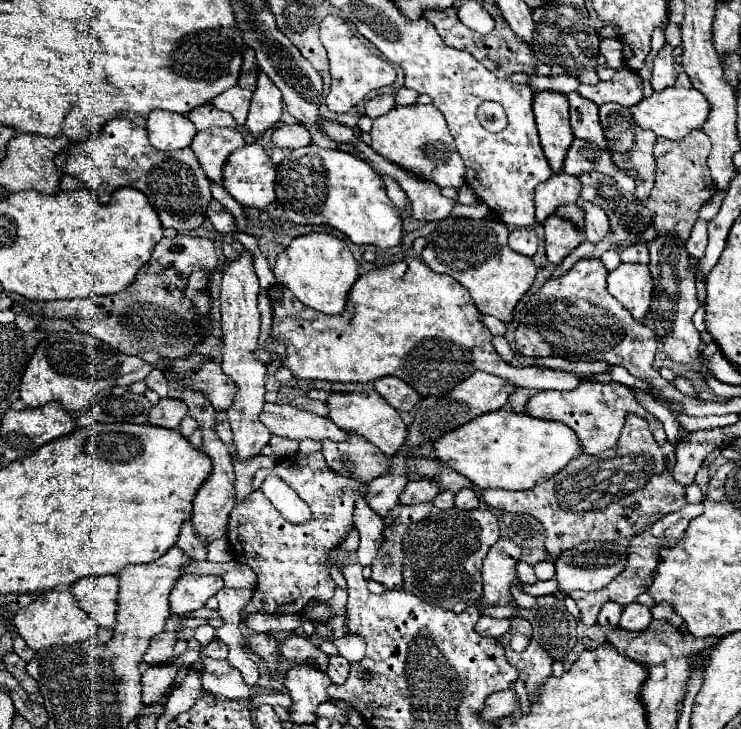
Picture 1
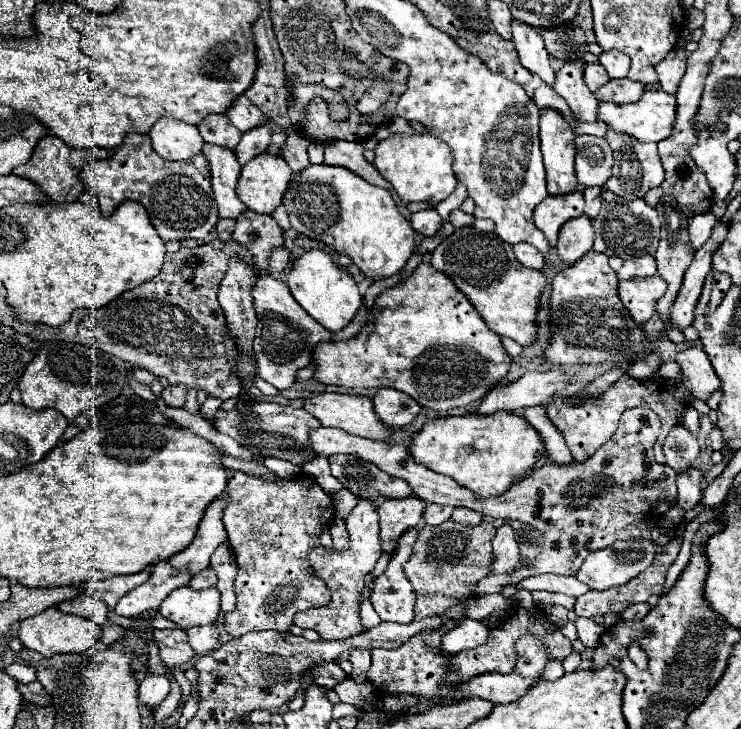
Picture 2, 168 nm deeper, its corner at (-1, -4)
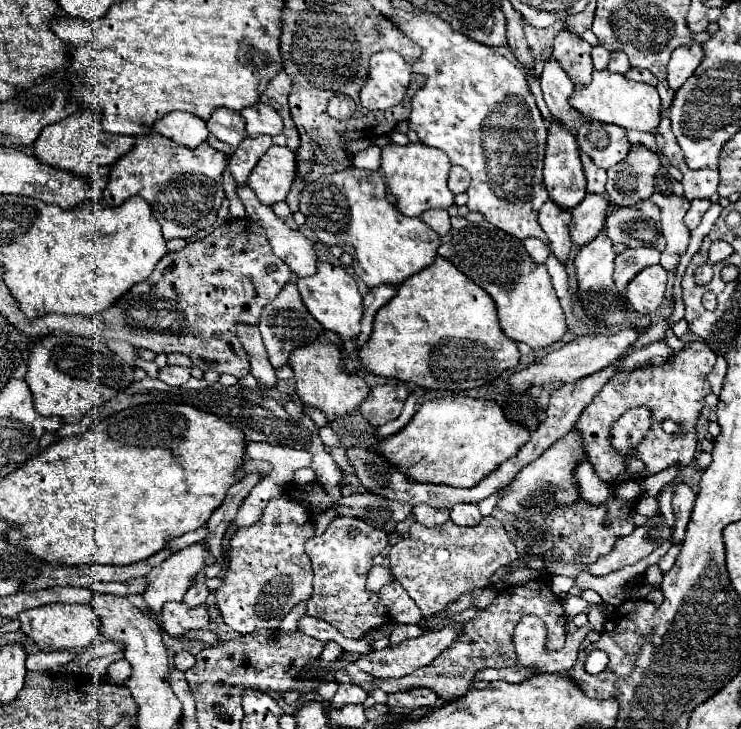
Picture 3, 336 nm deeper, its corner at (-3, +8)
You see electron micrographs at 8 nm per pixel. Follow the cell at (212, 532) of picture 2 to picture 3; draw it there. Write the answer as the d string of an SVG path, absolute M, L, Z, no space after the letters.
M203 542L177 550L169 560L151 568L147 574L147 590L143 600L151 614L159 614L165 602L181 602L191 576L199 574L209 560L209 550Z

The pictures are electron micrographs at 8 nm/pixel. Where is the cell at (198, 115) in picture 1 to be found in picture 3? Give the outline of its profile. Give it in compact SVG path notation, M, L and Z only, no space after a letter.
M217 108L207 122L207 128L213 136L231 146L239 146L247 138L243 116L239 112L231 112L229 108Z

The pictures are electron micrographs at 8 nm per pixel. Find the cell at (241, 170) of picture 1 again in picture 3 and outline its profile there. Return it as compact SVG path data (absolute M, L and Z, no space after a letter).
M271 146L249 176L249 188L255 196L273 206L283 202L295 178L295 154L285 146Z

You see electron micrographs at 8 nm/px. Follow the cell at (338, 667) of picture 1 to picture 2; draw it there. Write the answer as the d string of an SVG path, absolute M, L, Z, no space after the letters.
M347 676L341 684L337 684L333 688L339 698L345 702L345 704L359 704L359 706L365 706L369 702L373 702L377 698L377 694L373 692L371 684L365 682L365 684L357 684L351 676Z

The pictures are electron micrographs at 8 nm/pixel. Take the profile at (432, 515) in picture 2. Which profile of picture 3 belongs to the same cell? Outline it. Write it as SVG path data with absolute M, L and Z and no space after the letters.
M419 504L413 508L413 518L415 522L433 528L449 520L449 512L435 512L435 508L427 508L427 504Z

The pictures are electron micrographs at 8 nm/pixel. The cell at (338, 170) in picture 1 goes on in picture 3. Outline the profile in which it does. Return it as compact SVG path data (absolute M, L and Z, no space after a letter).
M349 168L323 176L323 180L305 188L299 210L307 216L307 226L319 242L337 244L353 256L353 270L369 288L379 284L399 286L437 258L441 236L421 218L407 218L385 200L385 182L379 172Z

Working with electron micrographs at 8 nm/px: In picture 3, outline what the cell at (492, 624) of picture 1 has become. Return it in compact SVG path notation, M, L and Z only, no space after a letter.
M449 624L439 632L423 632L417 640L405 640L395 648L385 648L385 650L375 650L367 656L359 656L359 660L355 662L363 672L377 676L377 678L403 678L411 672L415 672L421 666L431 664L445 648L449 648L449 644L455 640L455 634L459 634L459 624Z

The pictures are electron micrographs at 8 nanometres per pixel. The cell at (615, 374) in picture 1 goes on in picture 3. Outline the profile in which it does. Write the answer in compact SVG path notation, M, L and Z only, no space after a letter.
M437 256L435 264L407 278L397 288L397 296L377 312L373 334L361 348L361 362L365 370L433 390L469 390L491 384L501 372L515 368L519 356L517 344L507 340L499 328L497 306L491 296L441 256Z

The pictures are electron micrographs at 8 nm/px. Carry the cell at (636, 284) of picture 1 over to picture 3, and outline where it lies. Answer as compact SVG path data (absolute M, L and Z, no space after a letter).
M659 264L651 266L639 272L635 280L631 280L631 284L627 286L627 300L639 314L651 314L661 306L665 286L667 286L667 270L663 270Z

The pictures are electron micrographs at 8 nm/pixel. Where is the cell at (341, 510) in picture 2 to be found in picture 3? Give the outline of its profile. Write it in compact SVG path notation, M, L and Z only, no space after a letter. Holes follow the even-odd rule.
M317 336L307 346L295 348L291 352L289 366L293 368L293 374L295 374L295 384L297 384L299 398L305 404L311 404L311 406L319 408L327 416L327 426L319 430L319 436L321 436L323 444L329 447L340 447L340 438L332 429L332 421L338 418L347 418L355 408L359 408L363 396L369 394L369 386L365 384L363 378L357 378L357 376L345 372L341 360L331 350L339 350L339 348L333 342L329 342L325 336ZM309 350L315 350L315 352L309 352Z

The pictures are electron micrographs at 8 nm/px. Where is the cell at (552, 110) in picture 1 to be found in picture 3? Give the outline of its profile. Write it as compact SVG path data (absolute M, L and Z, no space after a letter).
M555 120L551 122L551 130L547 136L543 184L549 192L549 200L555 200L555 204L559 204L559 208L563 208L563 210L575 208L587 194L587 184L585 184L585 174L583 174L583 166L581 166L581 158L579 158L577 140L561 124L555 124Z

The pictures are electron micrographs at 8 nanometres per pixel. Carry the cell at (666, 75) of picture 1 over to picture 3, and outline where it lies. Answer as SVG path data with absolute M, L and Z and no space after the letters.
M693 42L689 46L681 46L671 54L671 60L667 64L667 82L673 90L679 90L681 84L695 72L695 68L701 64L705 52L703 46Z

